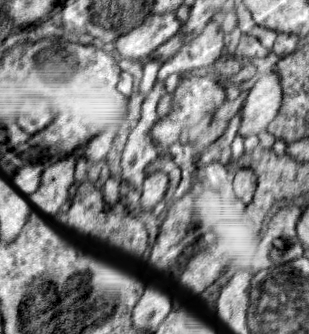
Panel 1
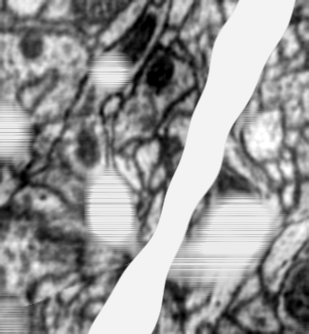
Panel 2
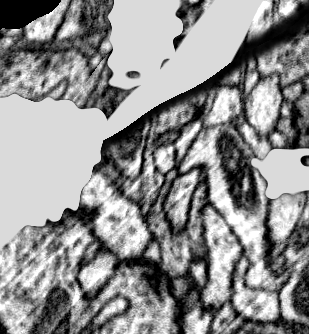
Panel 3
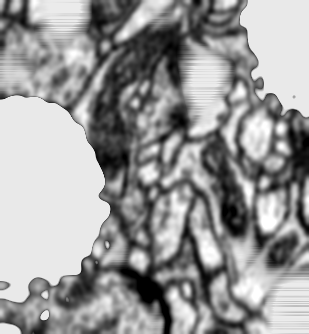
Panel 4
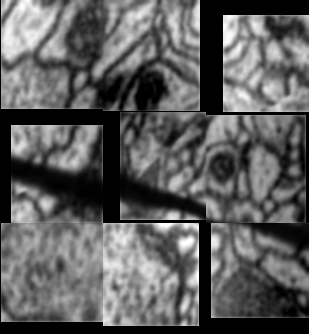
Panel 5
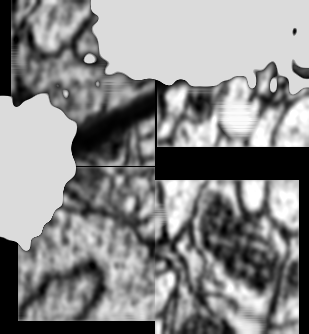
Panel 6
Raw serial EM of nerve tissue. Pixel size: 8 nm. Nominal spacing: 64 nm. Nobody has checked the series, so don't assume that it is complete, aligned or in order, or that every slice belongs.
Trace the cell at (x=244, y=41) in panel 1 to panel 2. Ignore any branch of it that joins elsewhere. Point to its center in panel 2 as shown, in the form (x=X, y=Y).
(x=208, y=11)

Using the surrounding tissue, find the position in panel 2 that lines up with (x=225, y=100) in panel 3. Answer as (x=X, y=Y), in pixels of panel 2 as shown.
(x=182, y=119)

